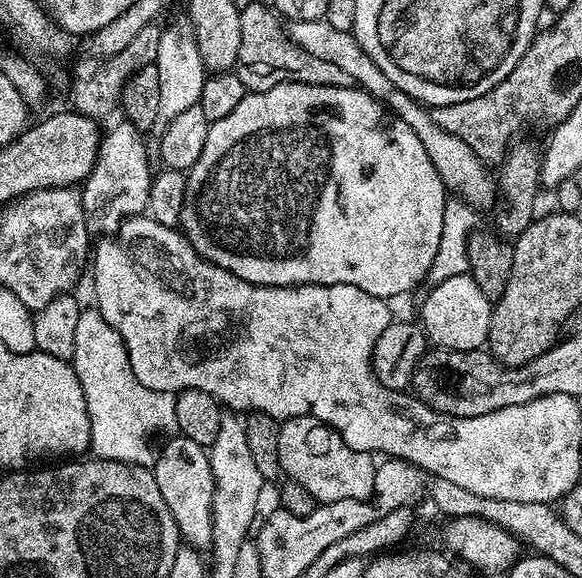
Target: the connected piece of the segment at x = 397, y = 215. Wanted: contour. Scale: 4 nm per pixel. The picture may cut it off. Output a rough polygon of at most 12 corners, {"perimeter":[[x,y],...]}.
{"perimeter":[[358,86],[211,123],[178,226],[253,285],[426,280],[449,198]]}

